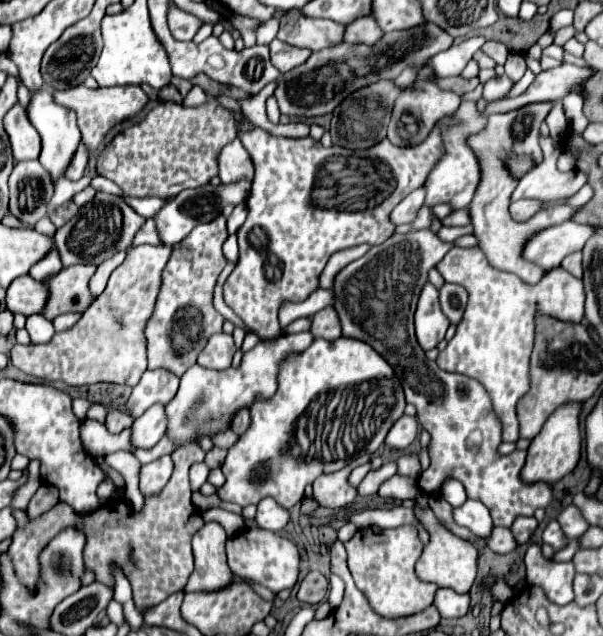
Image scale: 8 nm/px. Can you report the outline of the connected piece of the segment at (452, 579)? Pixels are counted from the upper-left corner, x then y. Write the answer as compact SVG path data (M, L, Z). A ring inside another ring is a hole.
M415 501L413 510L417 518L425 525L427 533L429 533L429 543L425 545L423 555L419 557L417 567L415 567L417 575L423 581L431 581L439 587L449 587L449 589L455 589L459 593L469 593L469 589L475 581L475 575L477 575L477 547L469 541L459 539L451 531L447 531L437 521L434 513L431 513L431 509L421 509Z

